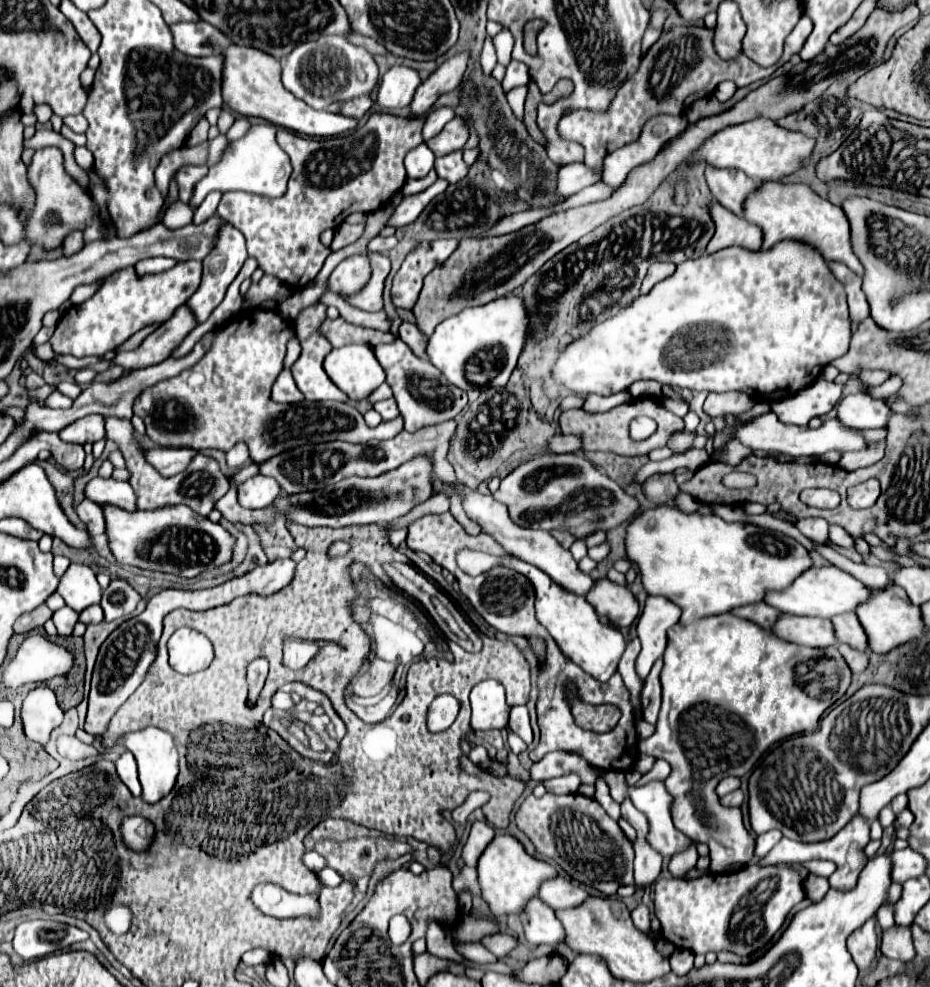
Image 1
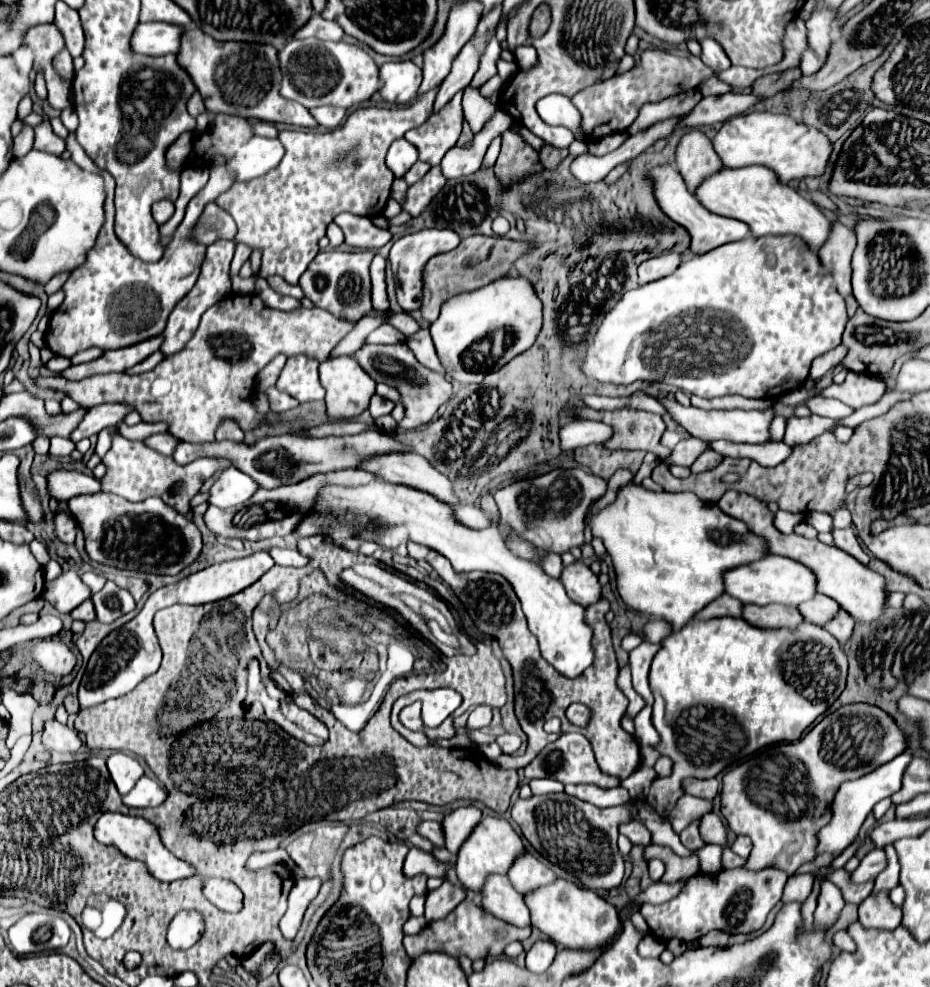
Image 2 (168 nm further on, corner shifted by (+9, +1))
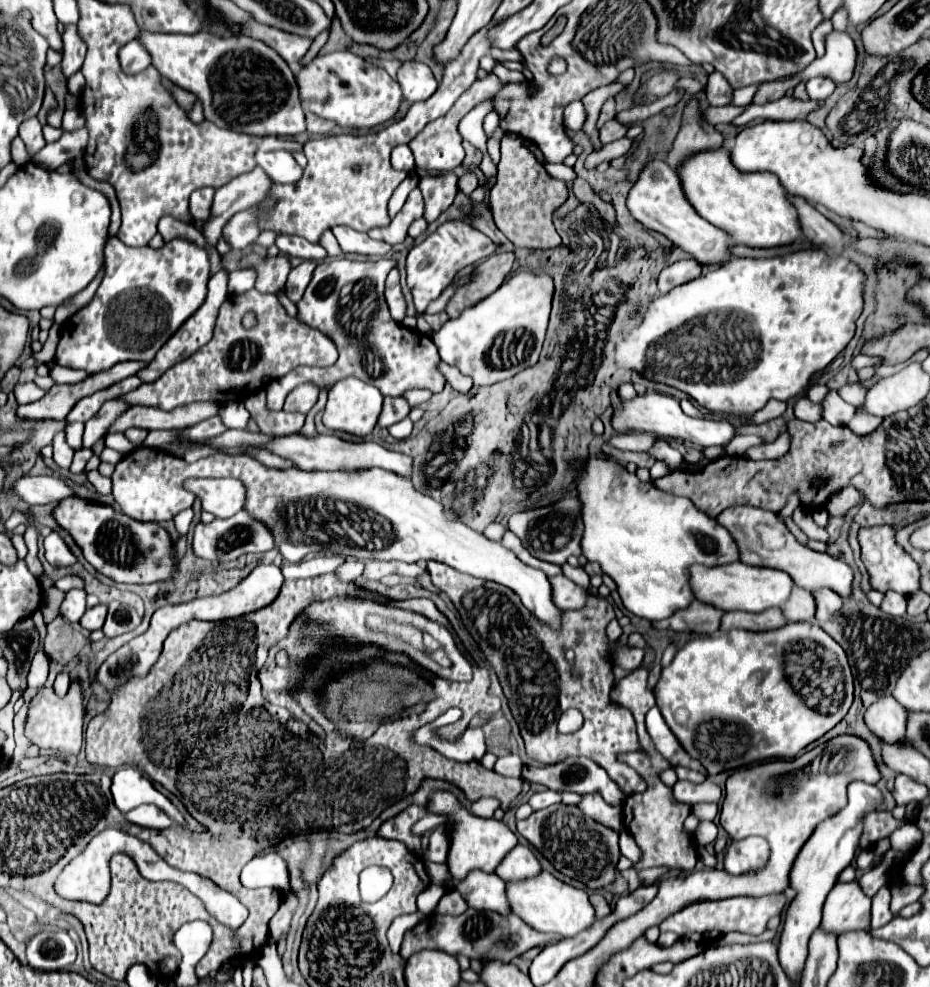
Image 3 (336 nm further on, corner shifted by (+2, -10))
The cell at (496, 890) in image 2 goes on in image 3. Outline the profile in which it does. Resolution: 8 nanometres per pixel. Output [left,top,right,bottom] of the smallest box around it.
[457,871,511,915]

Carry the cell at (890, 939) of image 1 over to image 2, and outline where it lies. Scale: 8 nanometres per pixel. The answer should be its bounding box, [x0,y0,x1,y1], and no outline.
[858,890,902,930]

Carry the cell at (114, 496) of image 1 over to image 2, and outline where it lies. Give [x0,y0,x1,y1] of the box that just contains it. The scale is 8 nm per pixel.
[46,470,100,500]

